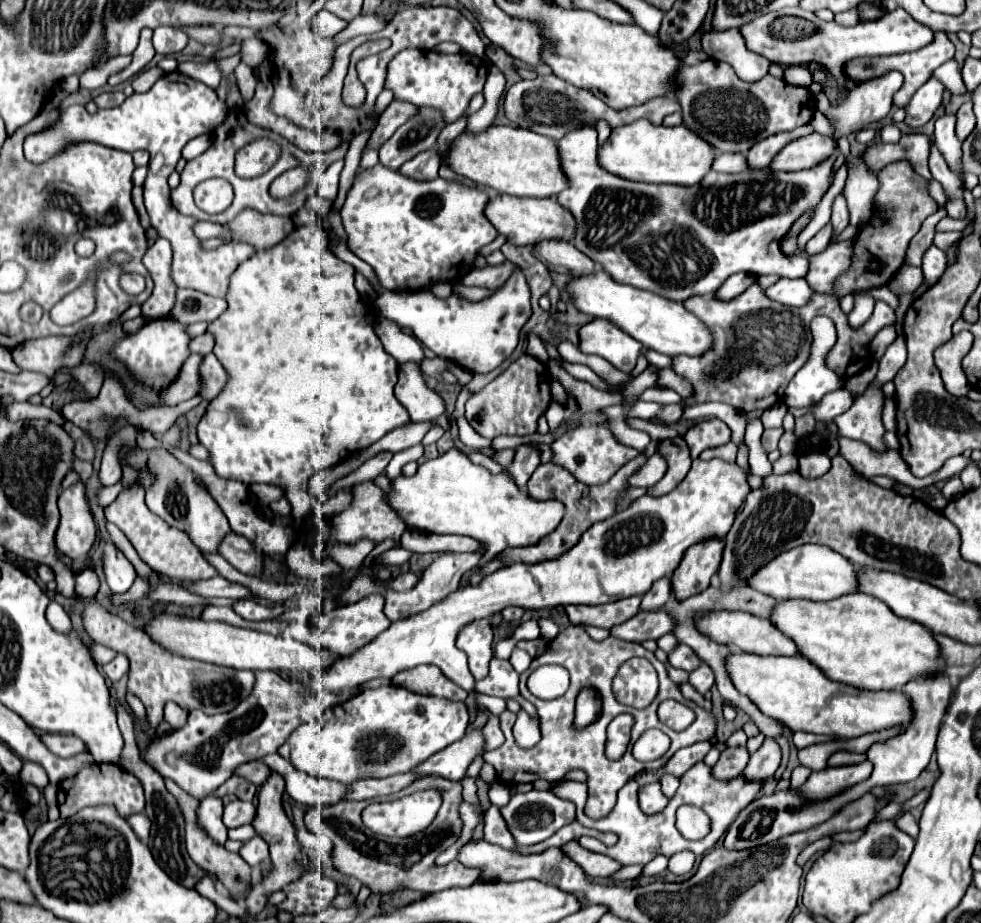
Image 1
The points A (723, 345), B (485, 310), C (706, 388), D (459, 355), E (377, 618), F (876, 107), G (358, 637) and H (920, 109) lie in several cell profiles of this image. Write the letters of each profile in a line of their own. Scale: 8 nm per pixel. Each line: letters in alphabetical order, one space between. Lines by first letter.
A C
B D
E G
F
H

